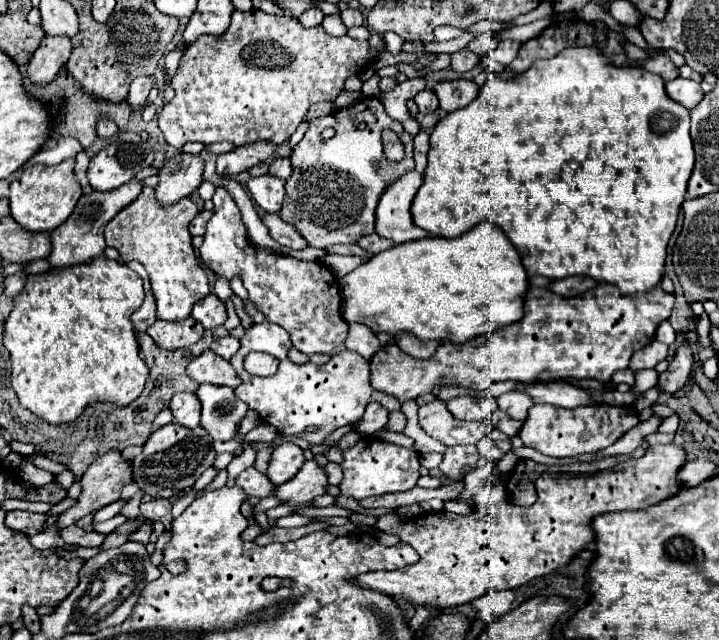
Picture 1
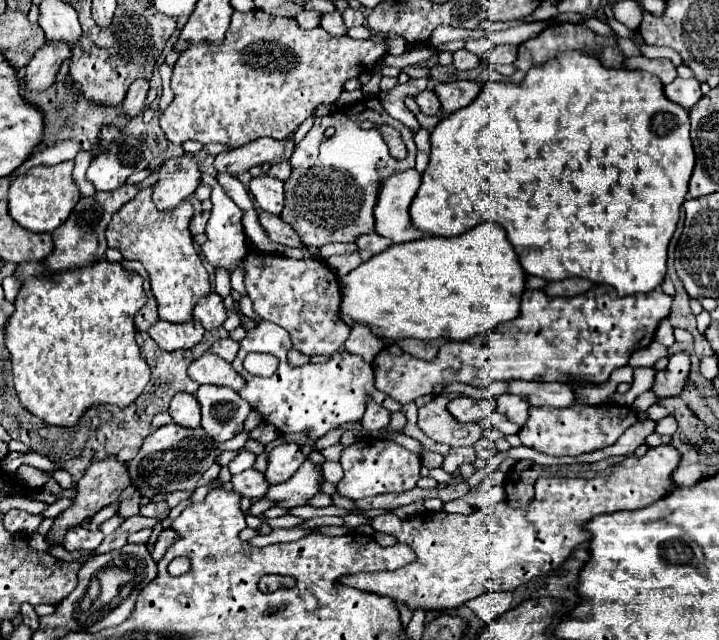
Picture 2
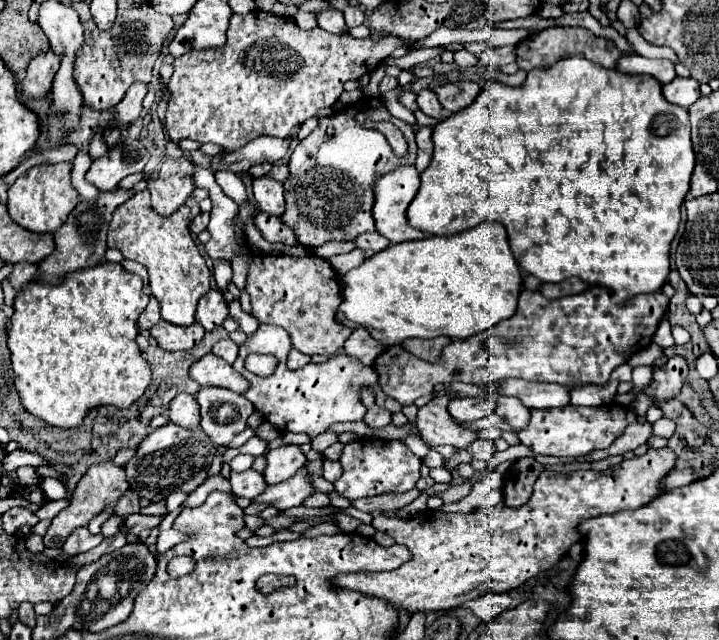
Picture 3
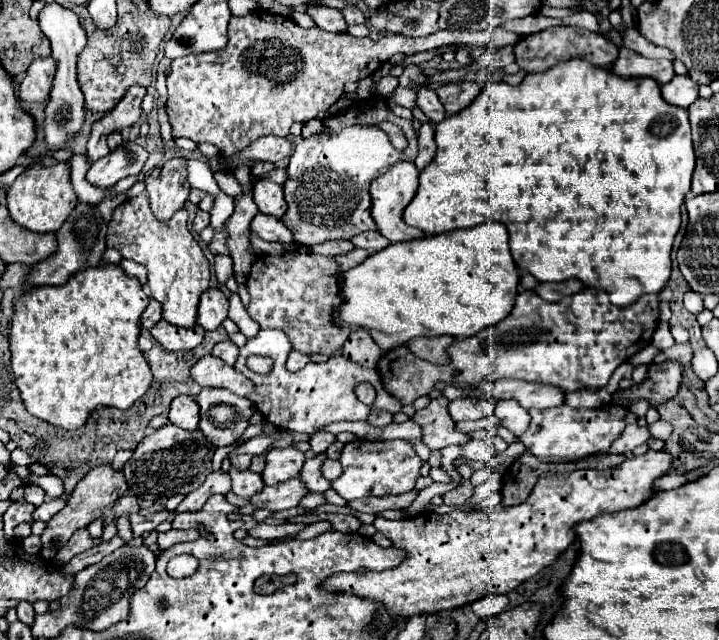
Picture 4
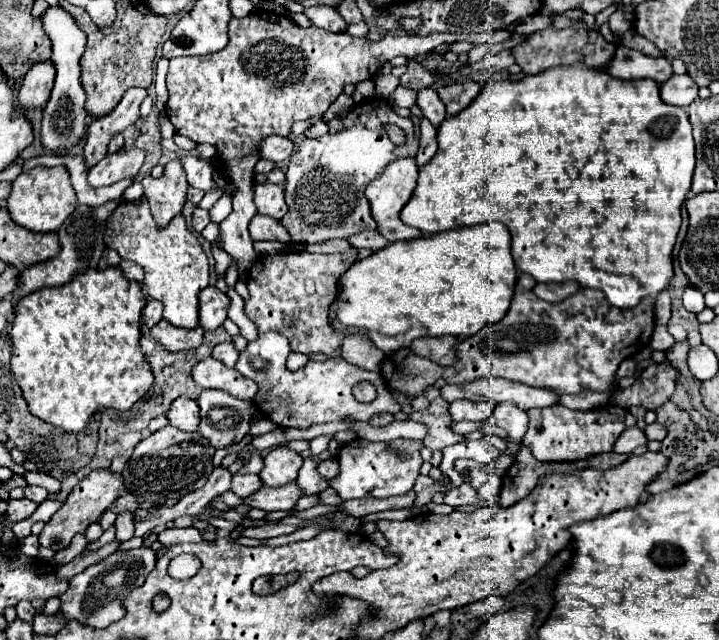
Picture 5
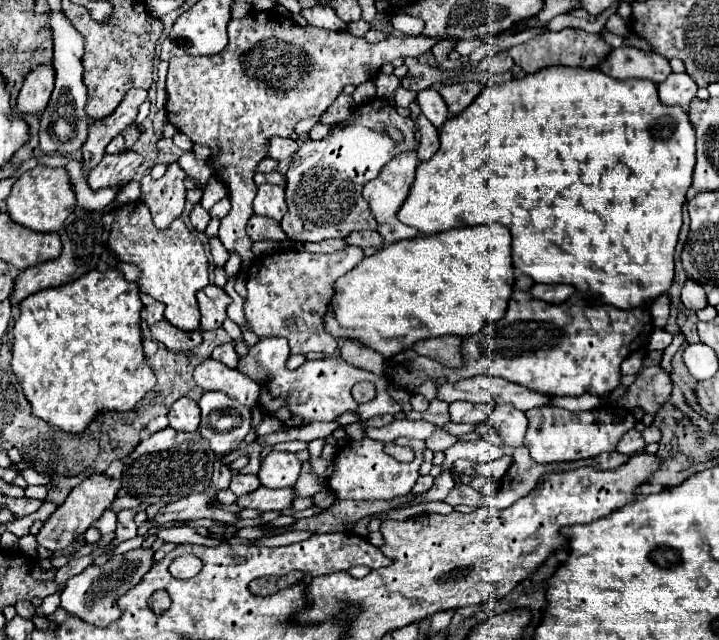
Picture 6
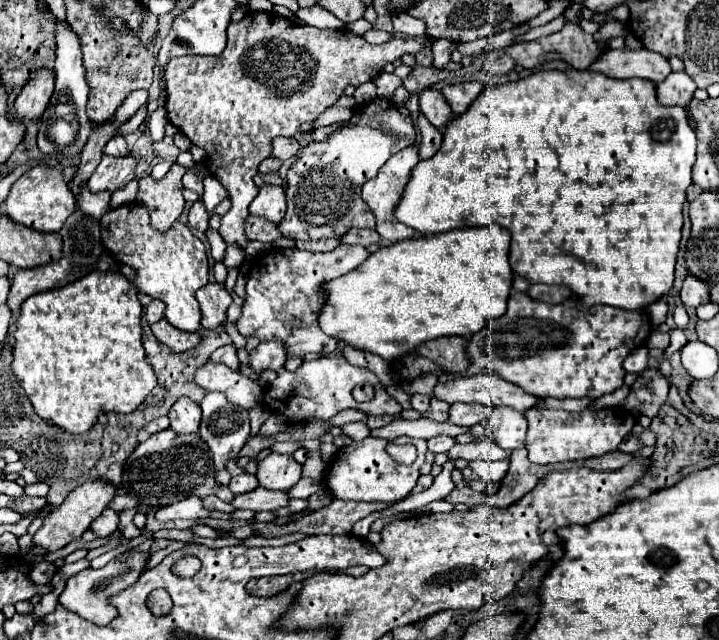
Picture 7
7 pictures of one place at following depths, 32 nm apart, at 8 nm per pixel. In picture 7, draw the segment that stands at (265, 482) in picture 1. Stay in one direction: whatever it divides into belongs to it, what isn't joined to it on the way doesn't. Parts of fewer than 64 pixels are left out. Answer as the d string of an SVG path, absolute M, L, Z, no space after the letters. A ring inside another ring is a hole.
M240 474L240 476L234 476L230 480L230 486L228 486L234 494L246 494L246 492L252 492L258 488L258 480L254 474Z

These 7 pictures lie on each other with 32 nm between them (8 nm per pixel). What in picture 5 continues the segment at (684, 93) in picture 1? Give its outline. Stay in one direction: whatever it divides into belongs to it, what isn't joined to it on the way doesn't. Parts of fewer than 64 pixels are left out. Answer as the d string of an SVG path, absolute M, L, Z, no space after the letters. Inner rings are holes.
M674 74L668 82L660 86L660 96L666 104L674 106L688 106L698 98L698 86L688 74Z

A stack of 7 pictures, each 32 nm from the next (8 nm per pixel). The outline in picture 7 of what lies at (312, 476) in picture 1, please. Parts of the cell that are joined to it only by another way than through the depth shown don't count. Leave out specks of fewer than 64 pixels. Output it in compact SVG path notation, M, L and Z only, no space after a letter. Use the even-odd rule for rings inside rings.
M262 486L258 490L252 490L250 494L242 494L242 496L236 496L232 500L232 504L236 508L240 508L240 510L250 508L254 512L286 508L288 502L290 502L288 490L268 490L268 488L262 488Z

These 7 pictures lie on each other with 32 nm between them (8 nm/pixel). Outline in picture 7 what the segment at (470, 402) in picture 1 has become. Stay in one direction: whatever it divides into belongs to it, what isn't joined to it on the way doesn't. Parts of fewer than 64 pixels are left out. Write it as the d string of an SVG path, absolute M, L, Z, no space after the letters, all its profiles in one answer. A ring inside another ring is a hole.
M454 402L450 406L450 422L458 426L474 426L484 420L488 420L492 408L484 404L464 404L464 402Z

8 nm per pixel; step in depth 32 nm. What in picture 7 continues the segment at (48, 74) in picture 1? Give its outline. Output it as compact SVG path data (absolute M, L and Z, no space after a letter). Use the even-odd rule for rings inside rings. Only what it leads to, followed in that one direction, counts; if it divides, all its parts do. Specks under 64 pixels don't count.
M36 70L28 82L24 84L22 92L16 98L16 112L20 118L34 118L38 120L46 110L50 96L54 90L54 74L52 70Z

